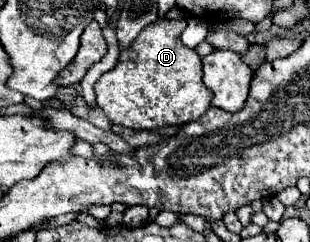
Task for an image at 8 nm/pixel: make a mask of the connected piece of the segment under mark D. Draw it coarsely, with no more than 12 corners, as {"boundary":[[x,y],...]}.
{"boundary":[[156,19],[96,81],[112,123],[204,115],[212,91],[184,19]]}

